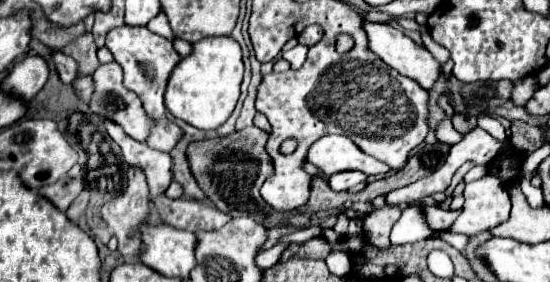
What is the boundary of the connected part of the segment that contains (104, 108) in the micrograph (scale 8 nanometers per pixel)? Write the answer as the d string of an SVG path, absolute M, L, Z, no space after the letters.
M117 62L103 64L103 66L99 66L95 70L95 74L93 74L93 94L91 94L91 100L89 100L89 110L95 116L99 116L101 120L117 122L125 130L127 136L131 136L131 138L135 138L139 142L143 142L149 136L149 130L153 126L153 120L147 118L137 94L123 86L123 78L119 76L119 64Z

